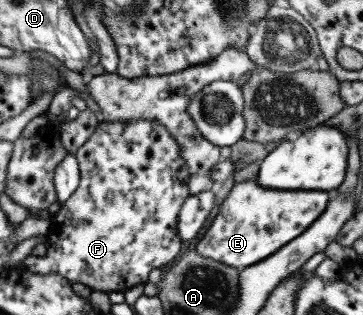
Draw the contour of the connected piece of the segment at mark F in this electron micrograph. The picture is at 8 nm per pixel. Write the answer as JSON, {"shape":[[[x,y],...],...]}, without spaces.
{"shape":[[[137,119],[124,122],[106,123],[100,121],[94,133],[88,141],[75,153],[79,163],[79,186],[72,193],[70,199],[61,205],[61,208],[52,216],[52,223],[48,231],[48,239],[45,243],[45,256],[28,256],[23,260],[23,269],[39,275],[49,275],[57,273],[62,275],[72,285],[80,283],[86,285],[92,291],[103,291],[125,293],[129,288],[136,287],[138,284],[148,284],[149,273],[152,269],[159,269],[171,261],[178,259],[178,253],[182,251],[183,240],[178,234],[176,221],[178,221],[178,211],[182,209],[182,203],[190,197],[188,190],[188,179],[190,179],[190,168],[186,160],[180,156],[180,146],[172,134],[168,133],[166,126],[158,123],[158,120]]]}

